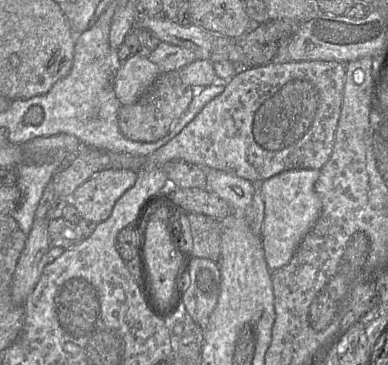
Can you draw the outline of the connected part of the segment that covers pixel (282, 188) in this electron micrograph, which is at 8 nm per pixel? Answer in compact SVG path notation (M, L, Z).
M291 169L264 180L260 185L264 201L260 237L265 261L271 271L291 260L298 245L320 216L322 203L314 189L319 173L318 169Z

